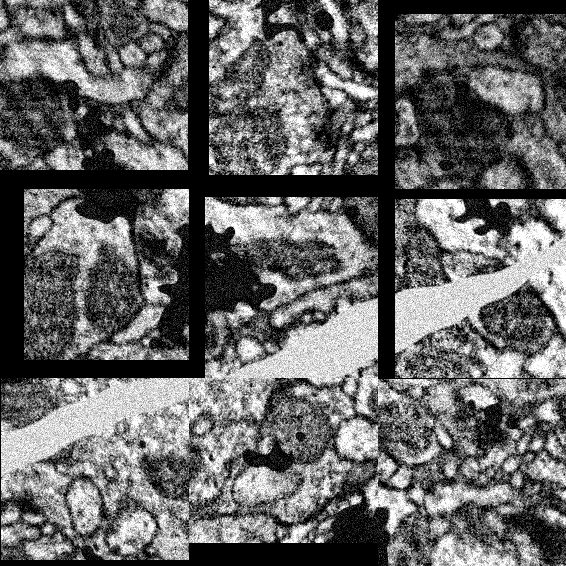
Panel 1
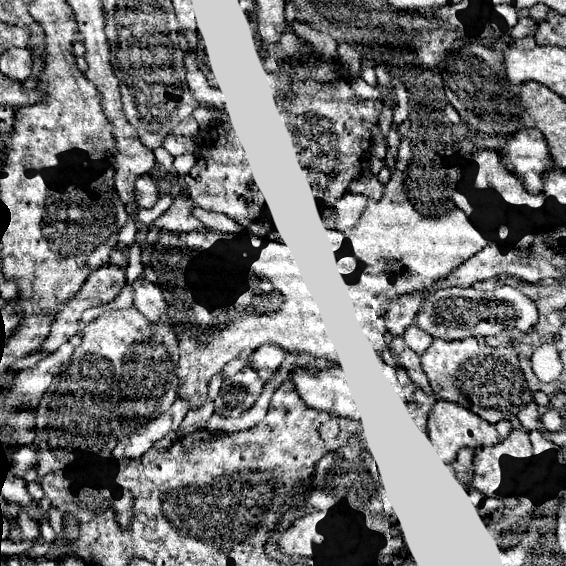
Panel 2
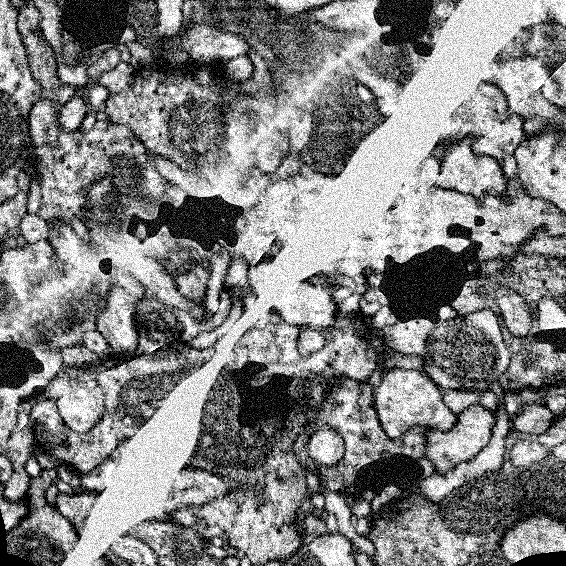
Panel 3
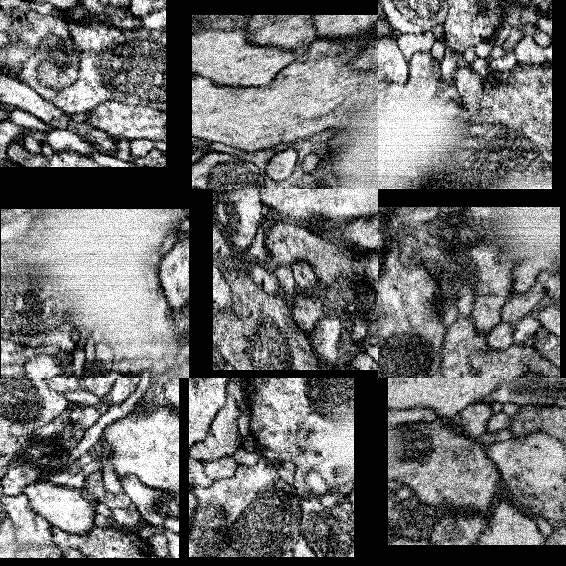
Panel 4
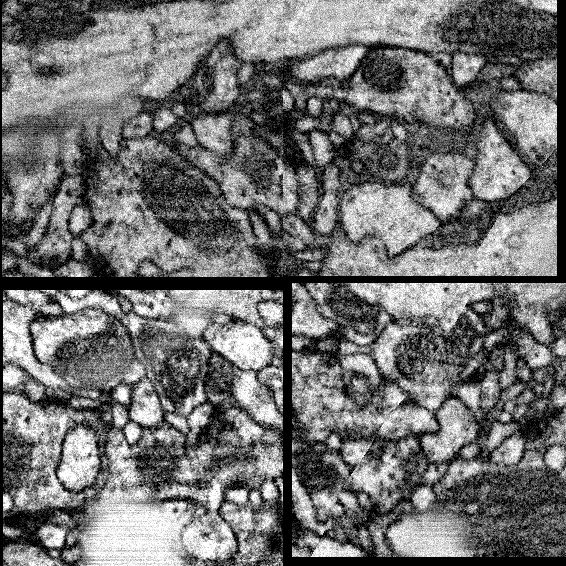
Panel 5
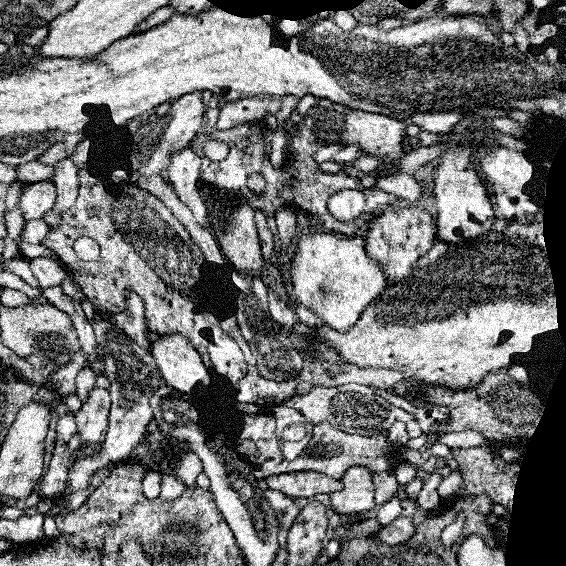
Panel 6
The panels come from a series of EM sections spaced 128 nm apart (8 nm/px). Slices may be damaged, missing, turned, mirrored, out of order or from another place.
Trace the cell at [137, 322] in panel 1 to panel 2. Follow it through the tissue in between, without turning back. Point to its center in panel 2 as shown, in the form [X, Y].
[134, 448]

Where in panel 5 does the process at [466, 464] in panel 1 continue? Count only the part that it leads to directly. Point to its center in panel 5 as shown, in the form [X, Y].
[511, 452]

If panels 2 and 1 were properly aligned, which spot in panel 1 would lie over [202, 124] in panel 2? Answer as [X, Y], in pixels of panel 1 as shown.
[167, 49]

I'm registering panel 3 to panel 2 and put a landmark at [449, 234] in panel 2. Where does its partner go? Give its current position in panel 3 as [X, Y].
[426, 212]

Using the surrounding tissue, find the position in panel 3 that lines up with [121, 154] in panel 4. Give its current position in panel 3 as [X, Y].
[211, 536]

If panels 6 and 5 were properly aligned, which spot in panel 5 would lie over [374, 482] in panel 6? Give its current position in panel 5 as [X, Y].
[473, 411]

